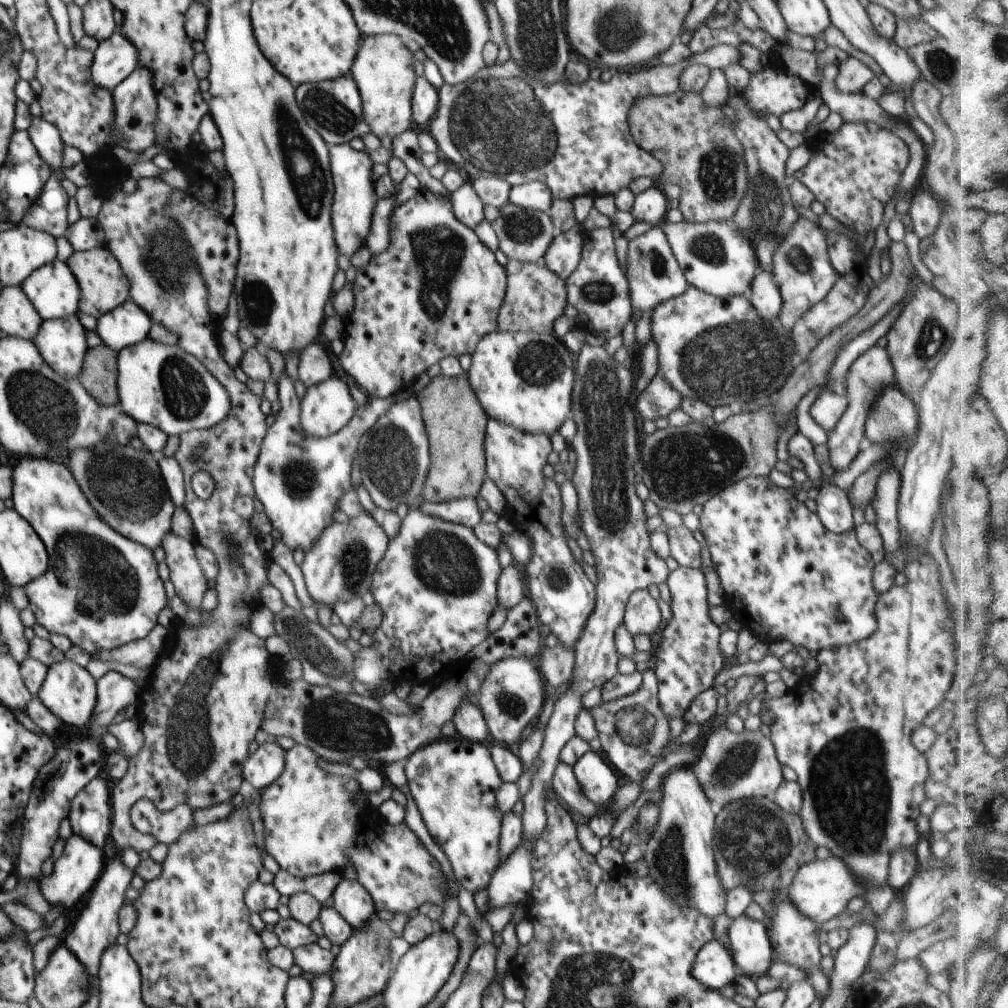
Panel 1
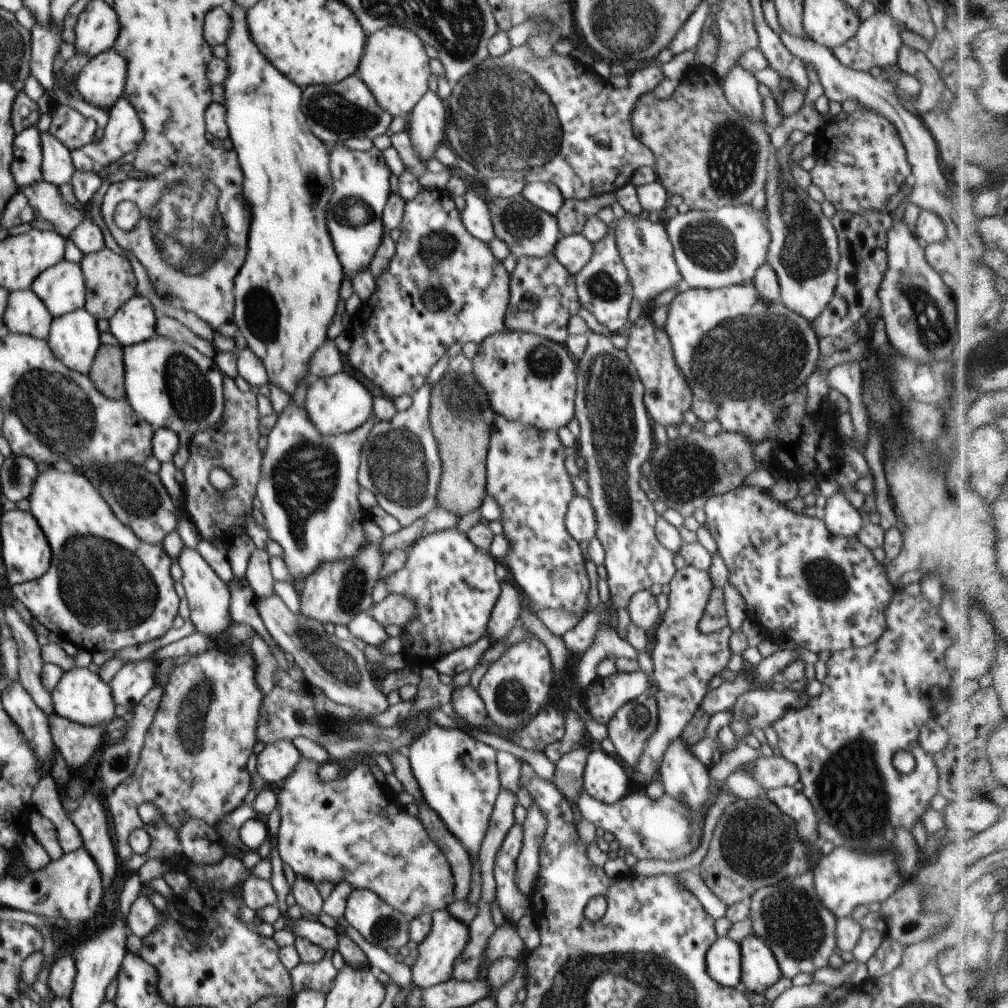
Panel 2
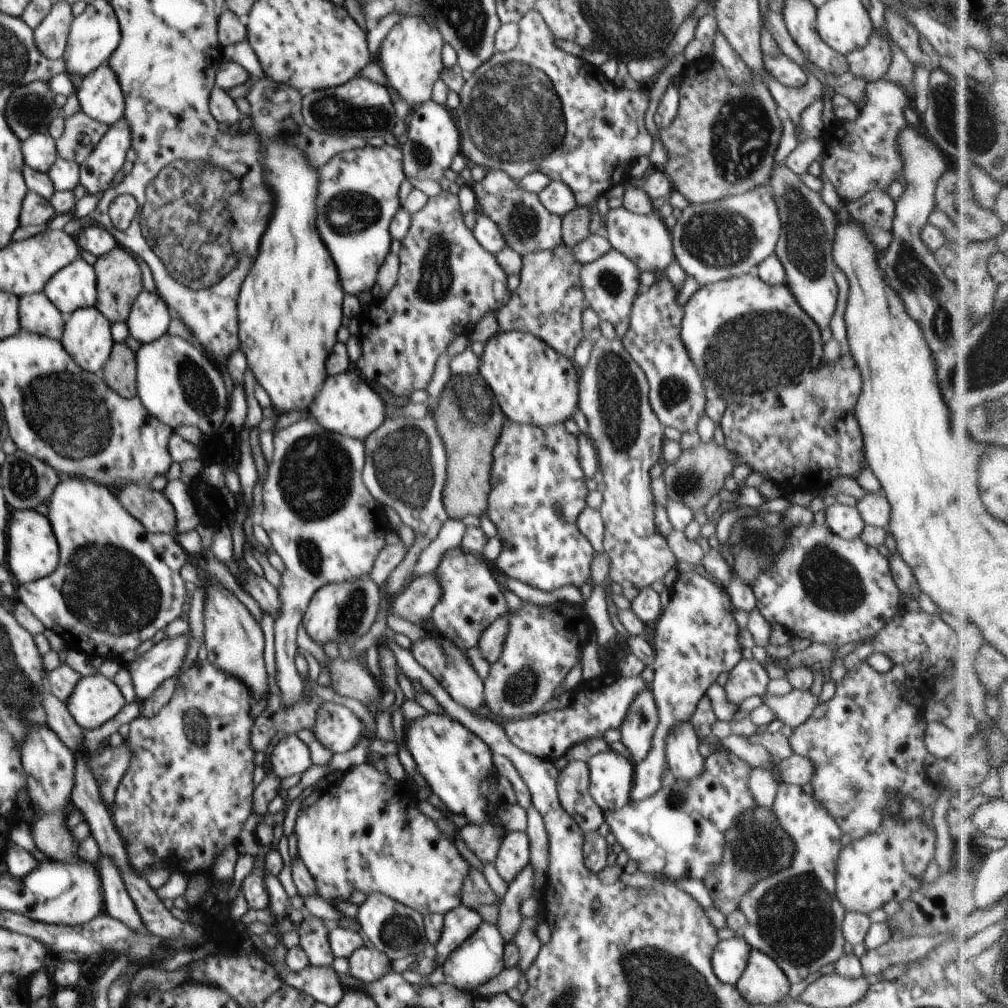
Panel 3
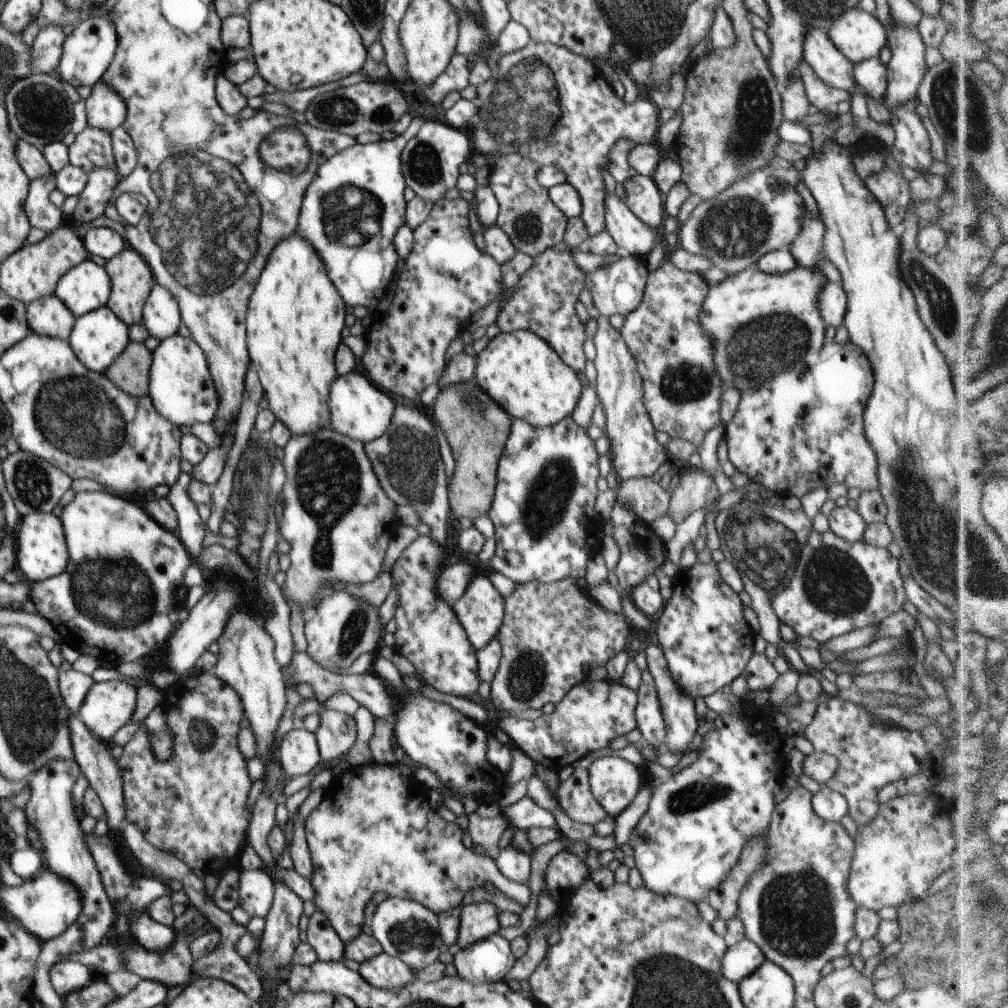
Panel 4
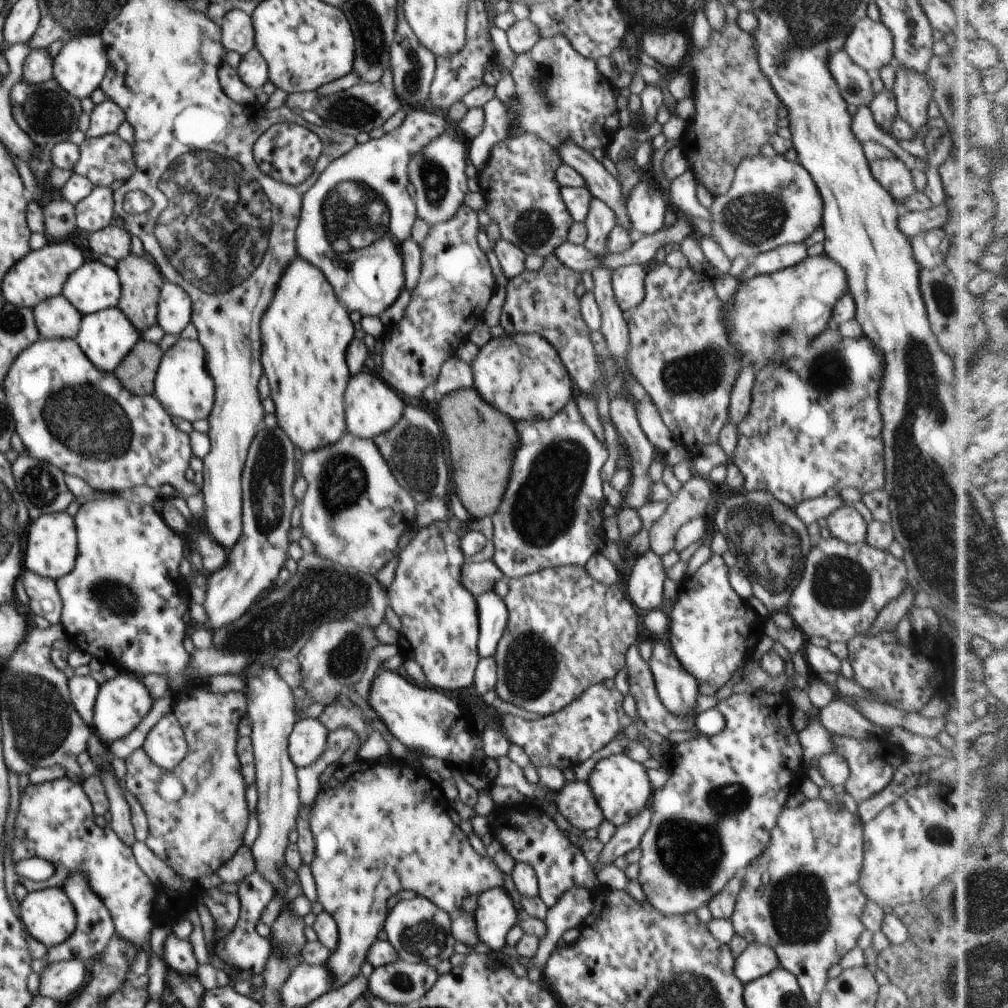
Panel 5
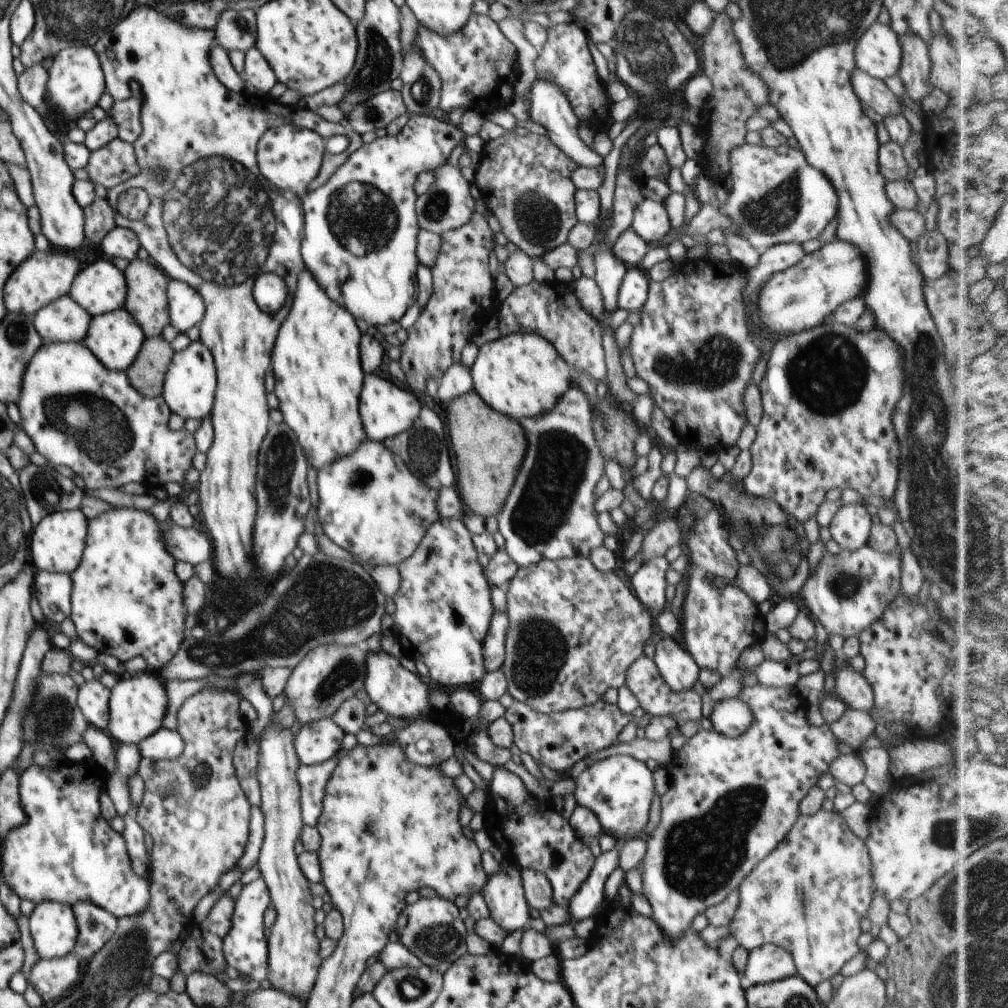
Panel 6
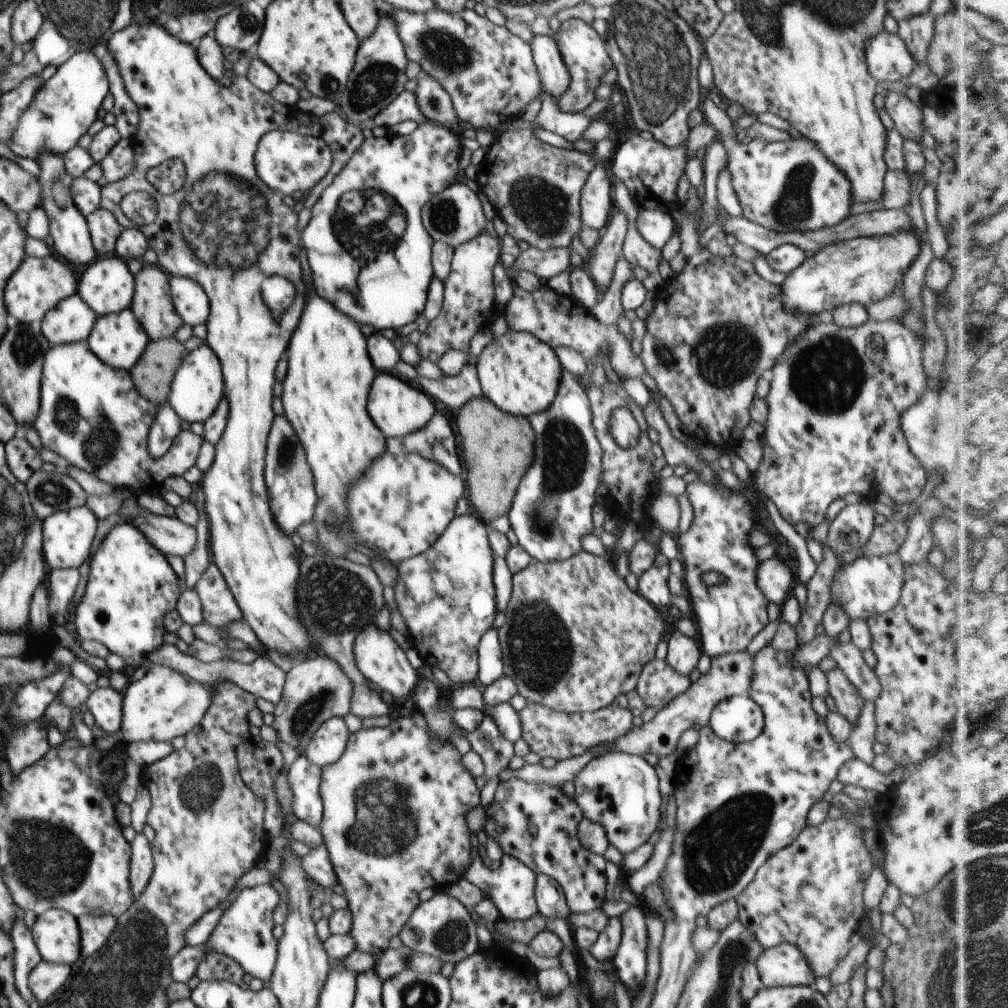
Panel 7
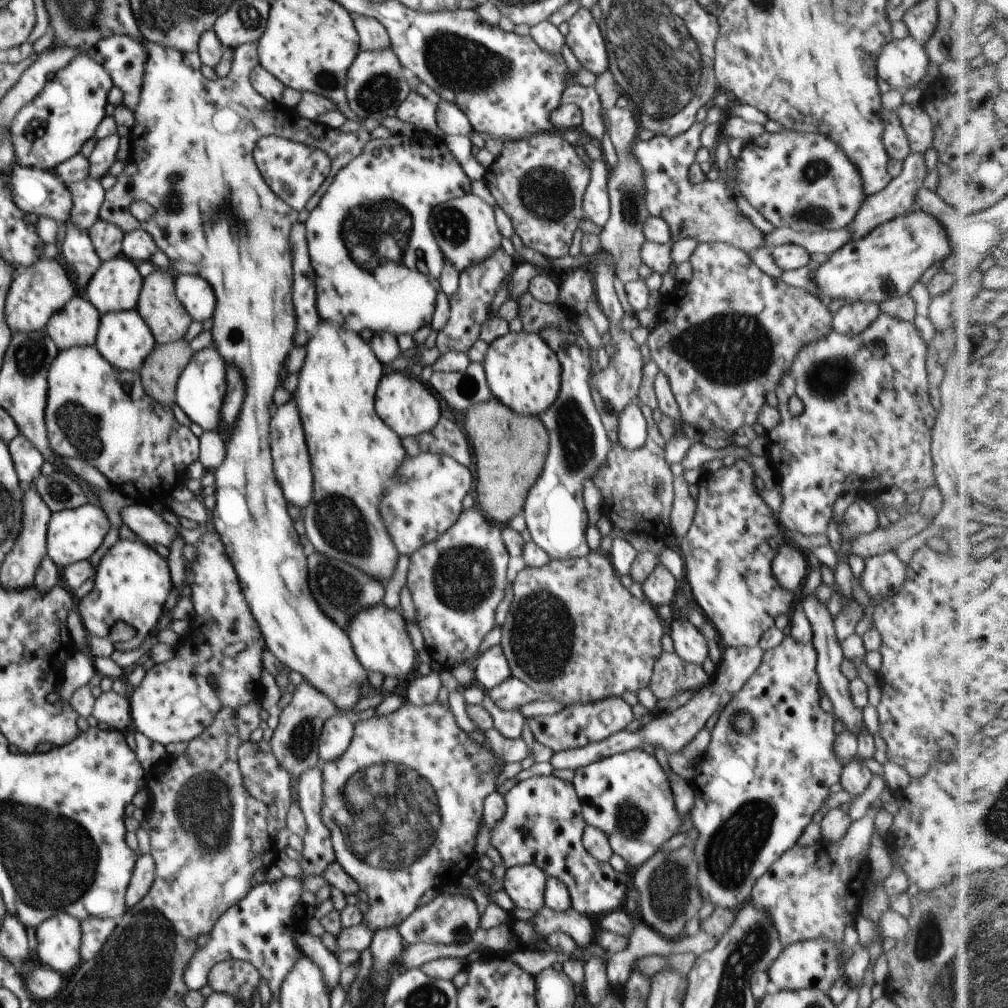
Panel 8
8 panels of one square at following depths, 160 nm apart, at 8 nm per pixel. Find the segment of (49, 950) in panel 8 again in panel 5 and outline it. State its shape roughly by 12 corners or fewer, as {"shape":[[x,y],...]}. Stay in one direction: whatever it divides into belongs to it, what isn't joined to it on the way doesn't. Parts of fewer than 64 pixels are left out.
{"shape":[[63,889],[28,893],[20,910],[48,948],[76,930]]}

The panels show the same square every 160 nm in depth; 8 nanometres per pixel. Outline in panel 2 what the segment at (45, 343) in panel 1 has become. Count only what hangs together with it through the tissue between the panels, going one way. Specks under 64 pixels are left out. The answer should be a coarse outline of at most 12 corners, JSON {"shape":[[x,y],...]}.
{"shape":[[84,307],[54,317],[47,341],[69,369],[88,375],[100,343]]}

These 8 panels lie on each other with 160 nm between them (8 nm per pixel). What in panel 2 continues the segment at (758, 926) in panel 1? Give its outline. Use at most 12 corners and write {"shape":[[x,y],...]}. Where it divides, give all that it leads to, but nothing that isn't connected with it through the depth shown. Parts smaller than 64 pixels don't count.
{"shape":[[754,934],[740,944],[741,982],[764,994],[783,976],[770,947]]}

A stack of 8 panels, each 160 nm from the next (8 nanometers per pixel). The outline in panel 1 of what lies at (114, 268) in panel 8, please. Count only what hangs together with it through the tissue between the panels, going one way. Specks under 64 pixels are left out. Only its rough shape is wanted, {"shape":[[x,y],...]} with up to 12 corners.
{"shape":[[66,262],[37,268],[21,287],[44,321],[79,312]]}

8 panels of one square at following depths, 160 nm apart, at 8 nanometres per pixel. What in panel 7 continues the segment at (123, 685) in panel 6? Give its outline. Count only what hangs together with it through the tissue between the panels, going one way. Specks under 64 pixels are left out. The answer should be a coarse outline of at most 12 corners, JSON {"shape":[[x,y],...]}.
{"shape":[[148,664],[123,694],[123,742],[170,743],[205,717],[213,684]]}

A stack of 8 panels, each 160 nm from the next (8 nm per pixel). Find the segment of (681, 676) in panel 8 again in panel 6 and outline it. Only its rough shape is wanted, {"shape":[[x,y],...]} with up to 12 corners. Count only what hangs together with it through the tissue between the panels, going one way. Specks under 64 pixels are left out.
{"shape":[[645,654],[625,684],[652,717],[705,717],[693,688],[674,692]]}

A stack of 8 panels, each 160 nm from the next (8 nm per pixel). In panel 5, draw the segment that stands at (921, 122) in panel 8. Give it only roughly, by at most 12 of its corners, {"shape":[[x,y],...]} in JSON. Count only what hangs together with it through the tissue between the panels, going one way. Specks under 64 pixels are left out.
{"shape":[[845,50],[828,68],[847,104],[869,107],[876,96],[873,76]]}

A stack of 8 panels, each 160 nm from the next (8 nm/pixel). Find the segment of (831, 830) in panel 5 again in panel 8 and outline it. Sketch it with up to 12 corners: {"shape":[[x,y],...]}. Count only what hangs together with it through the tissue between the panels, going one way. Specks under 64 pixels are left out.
{"shape":[[871,804],[838,843],[794,846],[756,880],[784,948],[843,942],[860,916]]}

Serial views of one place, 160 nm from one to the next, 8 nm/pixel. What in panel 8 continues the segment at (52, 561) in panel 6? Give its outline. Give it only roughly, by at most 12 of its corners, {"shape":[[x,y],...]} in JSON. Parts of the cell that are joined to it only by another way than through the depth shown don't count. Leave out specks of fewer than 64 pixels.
{"shape":[[92,503],[52,513],[47,555],[63,570],[111,528]]}

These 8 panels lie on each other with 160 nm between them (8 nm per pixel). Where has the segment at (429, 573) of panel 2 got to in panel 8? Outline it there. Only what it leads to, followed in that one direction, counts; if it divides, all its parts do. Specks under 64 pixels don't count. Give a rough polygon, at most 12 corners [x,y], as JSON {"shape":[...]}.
{"shape":[[500,644],[475,662],[475,683],[486,692],[511,676]]}

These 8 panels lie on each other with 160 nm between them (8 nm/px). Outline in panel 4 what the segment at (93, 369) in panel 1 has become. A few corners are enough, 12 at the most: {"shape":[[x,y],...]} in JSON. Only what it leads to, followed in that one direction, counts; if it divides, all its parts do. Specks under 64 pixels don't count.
{"shape":[[131,341],[105,372],[133,397],[149,394],[153,351]]}

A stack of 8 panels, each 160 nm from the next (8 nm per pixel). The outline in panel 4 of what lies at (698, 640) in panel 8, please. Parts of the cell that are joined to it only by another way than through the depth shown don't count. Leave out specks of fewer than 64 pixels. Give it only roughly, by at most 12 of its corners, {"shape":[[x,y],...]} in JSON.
{"shape":[[660,645],[645,653],[657,688],[667,750],[688,748],[700,723]]}

